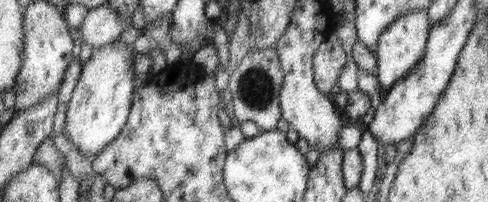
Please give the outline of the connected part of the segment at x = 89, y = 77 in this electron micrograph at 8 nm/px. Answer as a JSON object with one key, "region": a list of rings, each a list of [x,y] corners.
{"region":[[[113,42],[113,44],[93,51],[92,57],[83,66],[80,80],[76,85],[72,98],[68,103],[68,110],[66,111],[64,129],[68,133],[69,139],[79,148],[83,155],[89,155],[92,159],[99,155],[107,146],[111,145],[115,139],[120,137],[121,132],[129,121],[133,109],[132,99],[138,89],[135,86],[135,73],[133,73],[133,68],[131,68],[135,50],[133,50],[131,44],[118,44],[118,42]]]}

